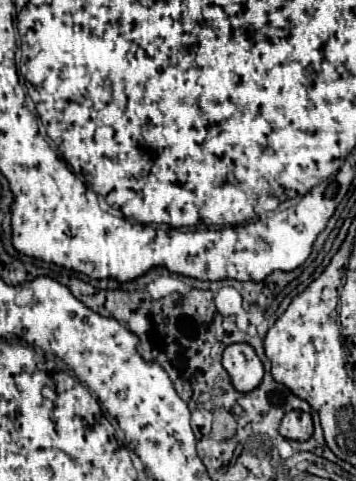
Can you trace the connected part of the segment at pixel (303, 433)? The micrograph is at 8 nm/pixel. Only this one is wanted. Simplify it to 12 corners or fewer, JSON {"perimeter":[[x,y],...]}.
{"perimeter":[[289,411],[279,433],[285,439],[307,441],[313,419],[305,411]]}

